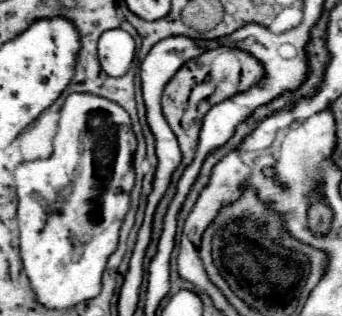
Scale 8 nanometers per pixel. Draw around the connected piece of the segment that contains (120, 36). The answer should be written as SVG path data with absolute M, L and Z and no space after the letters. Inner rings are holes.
M122 28L108 30L100 36L98 58L106 74L112 74L112 76L126 74L126 70L134 60L134 52L136 52L134 38Z

